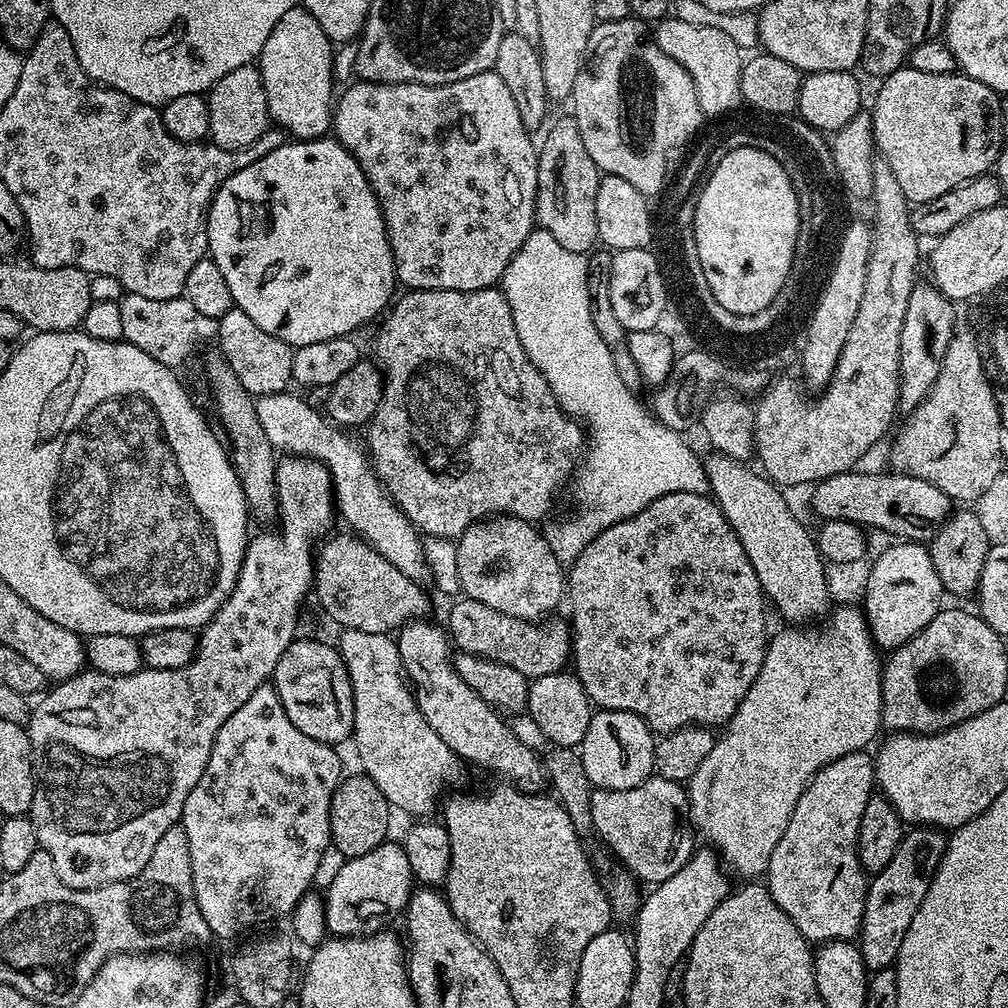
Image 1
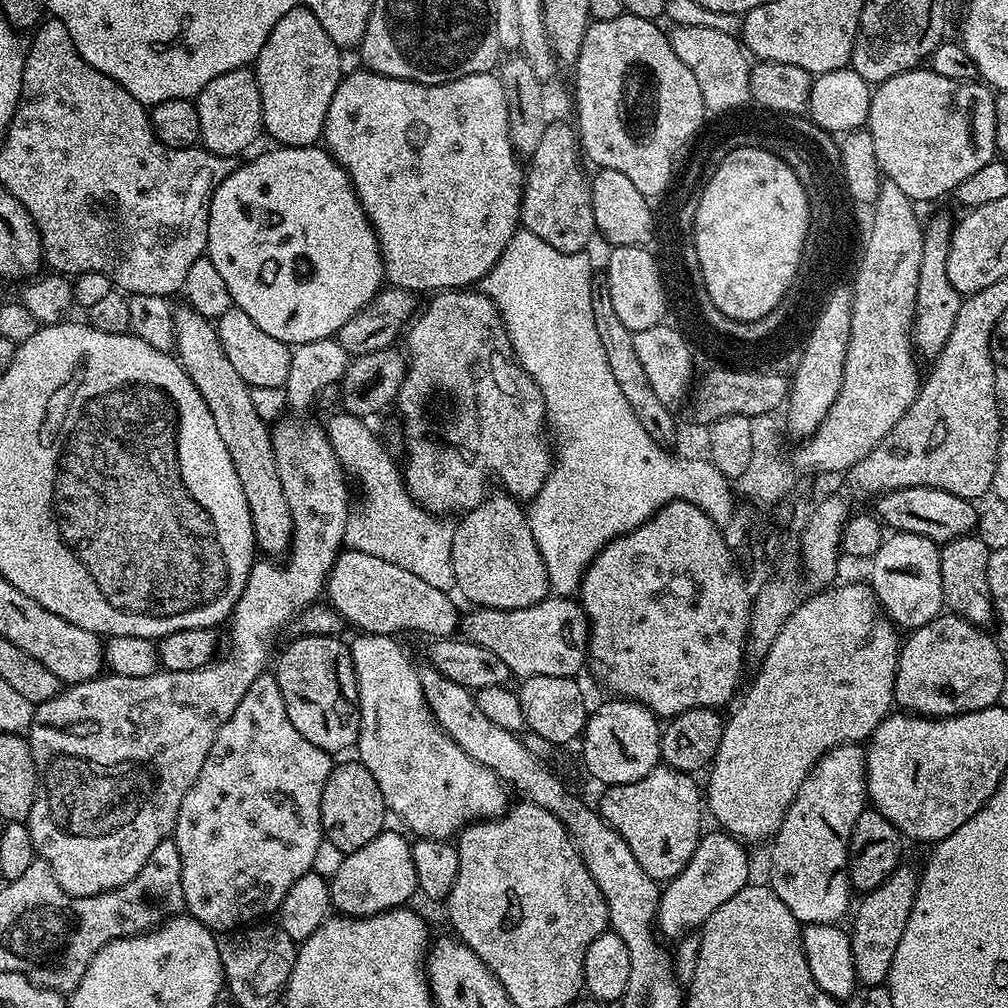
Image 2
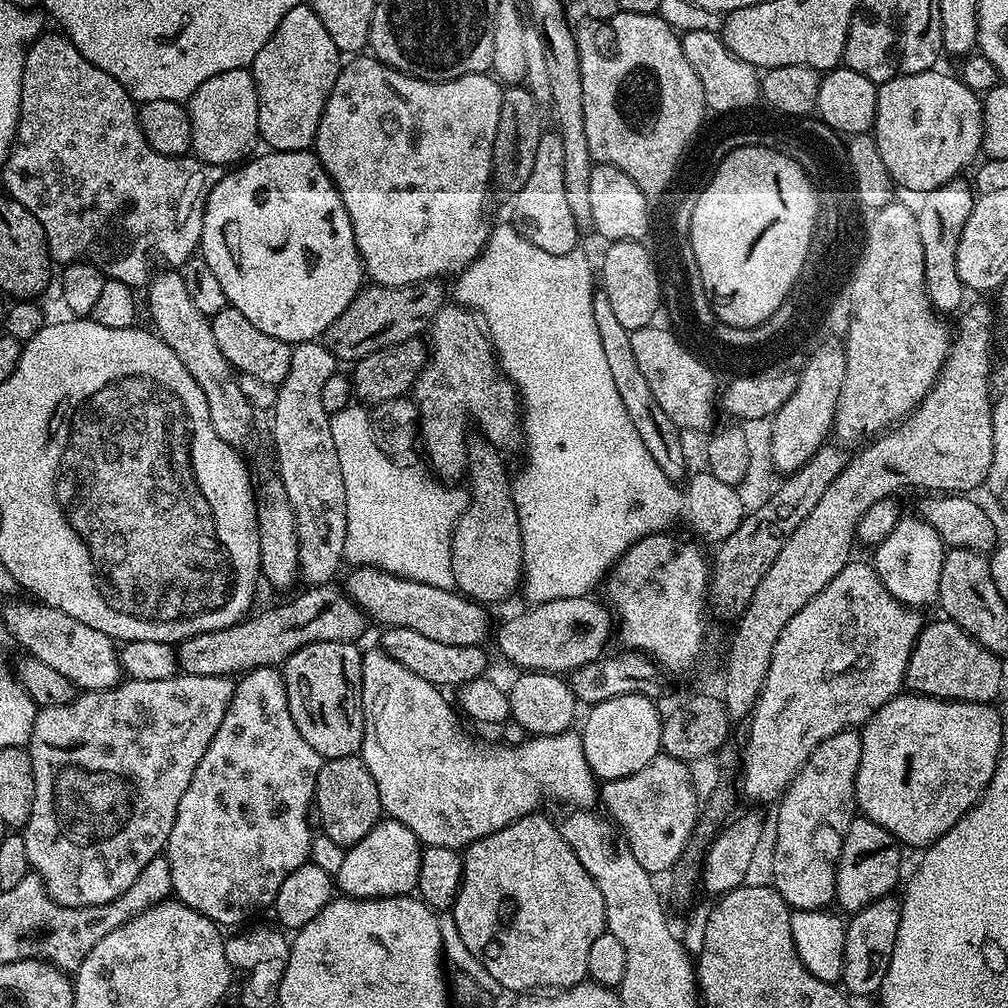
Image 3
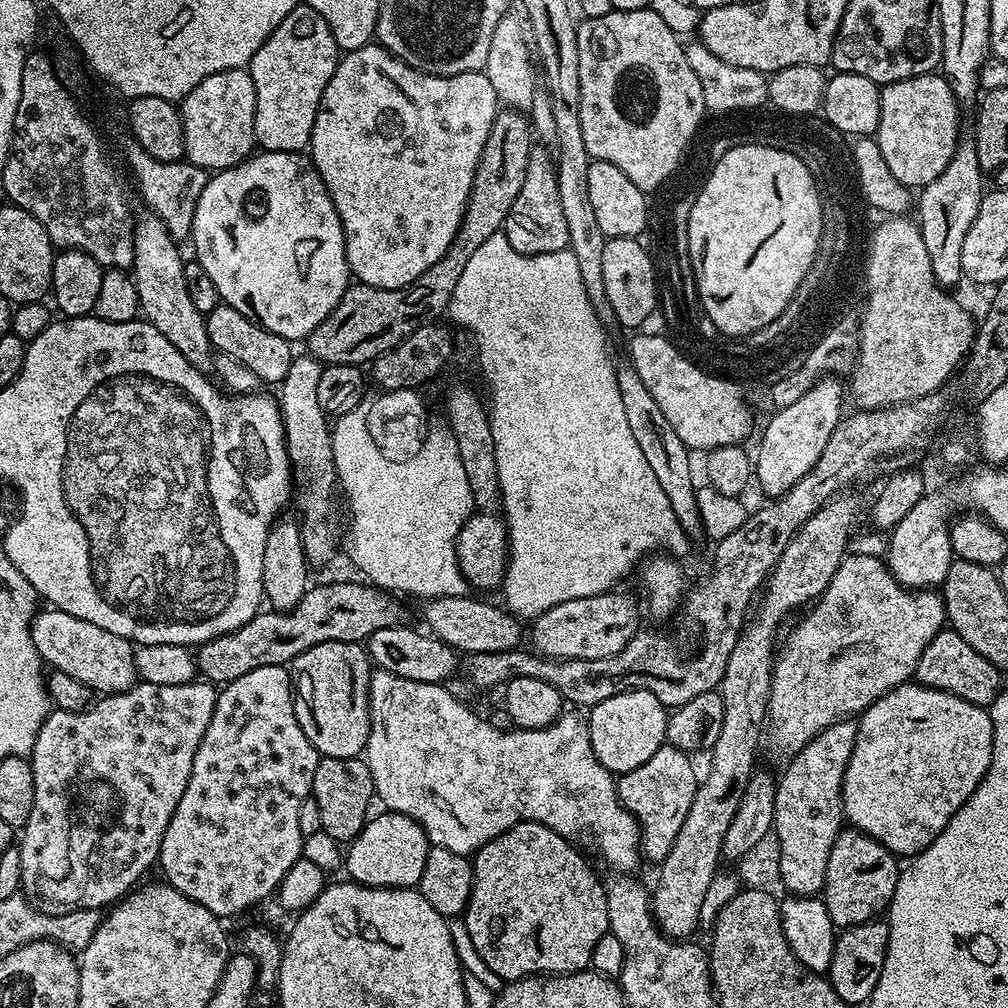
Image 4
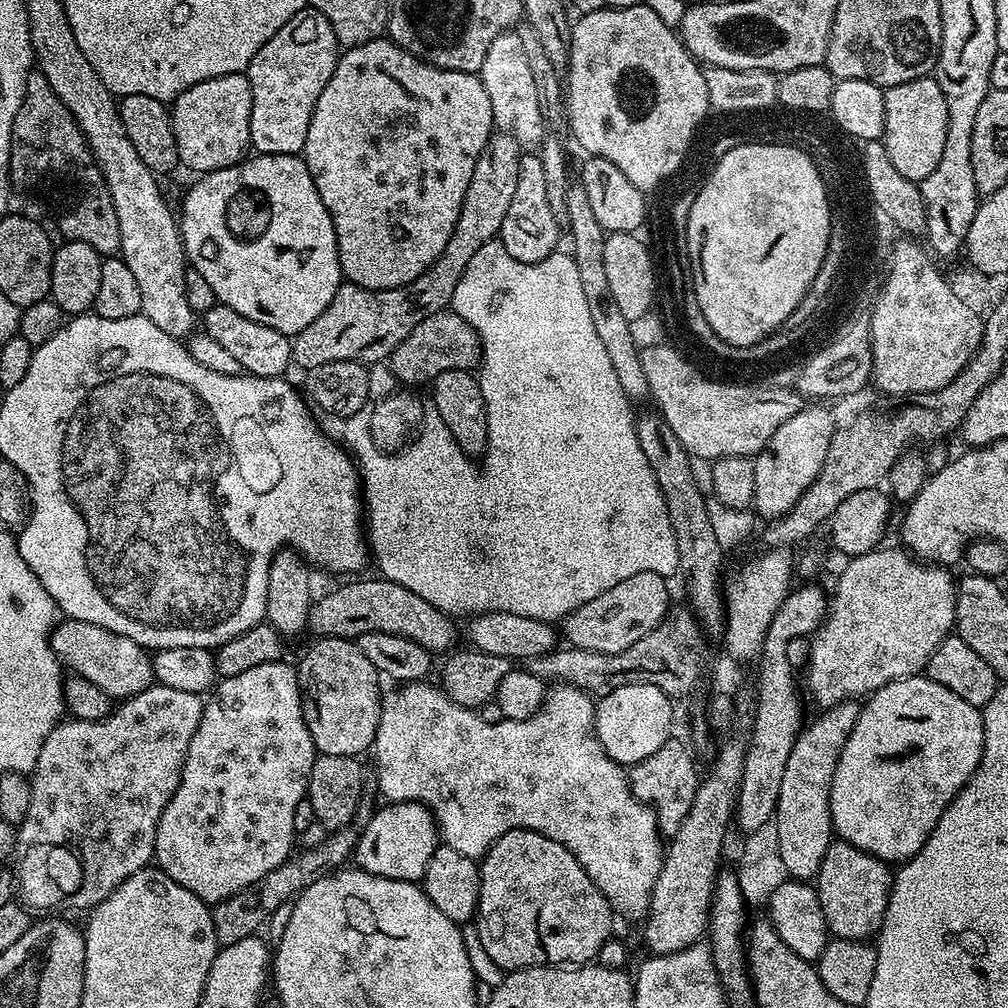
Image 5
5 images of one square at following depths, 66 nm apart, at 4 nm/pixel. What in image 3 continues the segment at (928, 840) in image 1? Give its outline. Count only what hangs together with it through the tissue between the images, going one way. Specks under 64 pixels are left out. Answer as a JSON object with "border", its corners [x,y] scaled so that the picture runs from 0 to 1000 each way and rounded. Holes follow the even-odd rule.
{"border":[[[885,887],[861,897],[840,914],[837,922],[837,957],[833,972],[836,983],[842,989],[861,988],[864,984],[865,987],[872,985],[879,970],[879,962],[883,962],[892,914],[893,895]]]}

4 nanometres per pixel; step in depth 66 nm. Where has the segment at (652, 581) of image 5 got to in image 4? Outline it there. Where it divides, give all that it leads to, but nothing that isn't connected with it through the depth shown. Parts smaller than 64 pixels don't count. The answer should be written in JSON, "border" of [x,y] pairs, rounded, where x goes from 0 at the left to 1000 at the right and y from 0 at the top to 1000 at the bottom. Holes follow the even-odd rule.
{"border":[[[604,585],[585,593],[569,593],[565,597],[554,597],[554,601],[546,601],[537,611],[531,612],[528,619],[527,646],[534,651],[545,651],[551,655],[565,653],[605,653],[613,649],[636,626],[635,603],[627,591],[616,585]]]}

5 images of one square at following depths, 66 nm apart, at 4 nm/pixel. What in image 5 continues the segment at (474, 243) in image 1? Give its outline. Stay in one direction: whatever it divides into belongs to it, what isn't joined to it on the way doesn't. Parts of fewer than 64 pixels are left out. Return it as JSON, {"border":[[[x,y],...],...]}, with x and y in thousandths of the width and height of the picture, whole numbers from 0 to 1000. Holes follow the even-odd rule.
{"border":[[[384,38],[368,40],[359,46],[338,51],[331,73],[327,73],[327,81],[323,81],[323,89],[319,89],[315,97],[315,105],[312,105],[312,113],[308,117],[308,129],[304,129],[300,157],[308,169],[308,177],[312,177],[312,185],[323,208],[329,214],[340,277],[349,279],[357,285],[379,289],[403,285],[428,265],[442,248],[442,240],[446,240],[446,232],[450,232],[450,224],[458,208],[458,196],[462,196],[462,185],[466,185],[466,173],[470,173],[470,161],[474,161],[474,153],[478,153],[489,130],[486,97],[482,93],[482,85],[478,85],[473,72],[433,67],[422,60],[416,60],[410,52],[399,50]]]}

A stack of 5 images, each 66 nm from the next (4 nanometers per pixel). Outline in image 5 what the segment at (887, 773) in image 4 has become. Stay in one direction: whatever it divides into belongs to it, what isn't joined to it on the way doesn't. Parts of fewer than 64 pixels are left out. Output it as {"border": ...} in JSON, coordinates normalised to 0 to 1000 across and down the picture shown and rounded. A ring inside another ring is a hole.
{"border":[[[920,669],[912,671],[900,671],[894,675],[884,675],[879,681],[875,681],[870,687],[864,688],[856,695],[853,703],[853,711],[843,728],[839,732],[839,740],[835,742],[835,748],[831,752],[831,760],[827,764],[827,776],[823,780],[823,806],[825,808],[825,824],[832,832],[851,839],[853,843],[859,843],[863,848],[869,849],[882,859],[892,859],[897,854],[907,851],[911,843],[923,831],[927,819],[931,819],[931,812],[938,804],[938,800],[950,789],[953,782],[957,782],[960,774],[966,768],[970,756],[974,752],[976,743],[976,707],[968,702],[958,692],[950,692],[946,685],[938,685],[938,681],[931,681]]]}

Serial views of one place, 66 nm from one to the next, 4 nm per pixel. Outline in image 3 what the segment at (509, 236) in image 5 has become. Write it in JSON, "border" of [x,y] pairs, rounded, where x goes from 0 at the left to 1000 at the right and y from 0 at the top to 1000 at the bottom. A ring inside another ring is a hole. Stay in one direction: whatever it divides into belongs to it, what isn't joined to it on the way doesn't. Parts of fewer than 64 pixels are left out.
{"border":[[[551,129],[537,130],[534,137],[534,149],[530,152],[530,166],[526,168],[526,177],[517,185],[516,189],[511,191],[510,198],[512,203],[508,206],[507,217],[510,219],[512,226],[534,248],[542,248],[542,252],[565,252],[572,249],[571,242],[577,234],[577,227],[571,223],[569,211],[565,208],[564,201],[562,200],[562,173],[558,170],[558,137],[556,132]]]}

